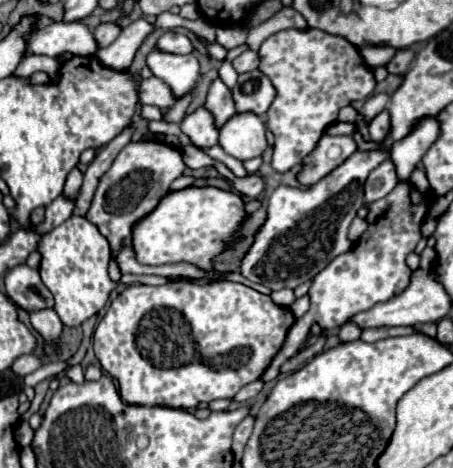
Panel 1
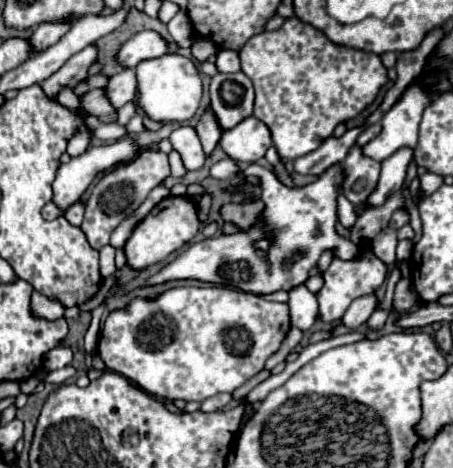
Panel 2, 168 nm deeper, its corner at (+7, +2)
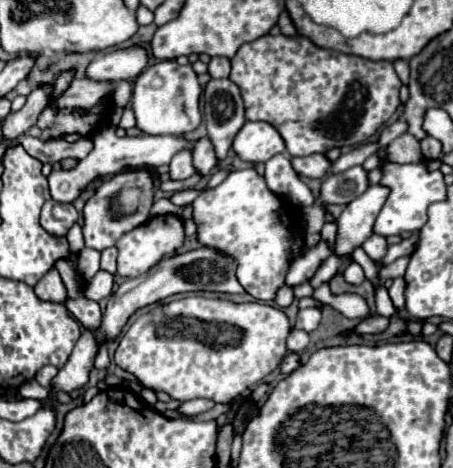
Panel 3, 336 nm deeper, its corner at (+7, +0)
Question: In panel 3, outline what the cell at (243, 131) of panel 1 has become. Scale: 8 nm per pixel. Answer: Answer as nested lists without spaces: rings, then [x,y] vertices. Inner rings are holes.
[[[247,122],[233,140],[233,150],[243,162],[267,162],[285,150],[283,138],[267,122]]]

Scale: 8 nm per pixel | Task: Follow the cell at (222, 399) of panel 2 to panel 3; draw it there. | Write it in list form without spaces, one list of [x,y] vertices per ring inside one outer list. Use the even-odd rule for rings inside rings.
[[[189,400],[189,402],[183,402],[181,406],[179,406],[179,410],[183,412],[183,414],[187,414],[187,416],[195,416],[195,414],[201,414],[201,412],[207,412],[207,410],[211,410],[215,406],[215,402],[213,400]]]

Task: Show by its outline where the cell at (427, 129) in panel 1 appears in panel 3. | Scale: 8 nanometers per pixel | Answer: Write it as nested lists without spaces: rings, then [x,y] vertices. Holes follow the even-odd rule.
[[[383,184],[369,186],[367,192],[357,196],[351,204],[345,206],[343,214],[337,222],[337,254],[349,254],[355,246],[361,246],[371,234],[377,214],[381,212],[385,200],[389,196],[389,188]]]

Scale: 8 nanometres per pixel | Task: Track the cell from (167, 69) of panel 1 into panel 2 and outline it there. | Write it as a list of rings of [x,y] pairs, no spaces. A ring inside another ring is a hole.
[[[165,54],[149,62],[141,62],[137,68],[137,106],[155,122],[187,122],[197,114],[201,102],[201,78],[191,58],[181,54]]]

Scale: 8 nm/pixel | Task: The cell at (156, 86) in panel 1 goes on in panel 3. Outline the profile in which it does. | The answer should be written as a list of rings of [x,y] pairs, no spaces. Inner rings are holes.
[[[89,78],[73,80],[73,84],[67,88],[67,92],[57,98],[51,106],[53,108],[95,108],[97,104],[103,104],[105,98],[113,98],[115,84],[113,82],[95,82]]]

